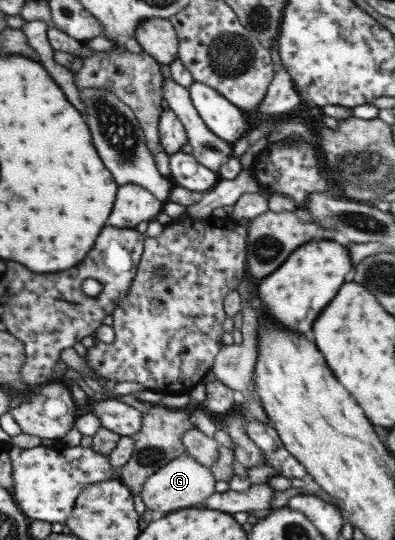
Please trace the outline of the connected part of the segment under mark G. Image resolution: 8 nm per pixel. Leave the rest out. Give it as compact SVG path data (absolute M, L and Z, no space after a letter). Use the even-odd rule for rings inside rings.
M185 454L169 461L148 477L139 495L147 509L160 513L160 515L166 515L178 509L200 507L204 500L215 492L215 482L210 468L200 465L192 456Z

